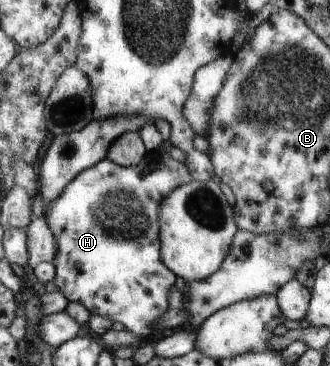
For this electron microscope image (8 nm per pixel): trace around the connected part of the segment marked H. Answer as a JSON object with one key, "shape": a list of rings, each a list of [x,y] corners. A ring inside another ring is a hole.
{"shape":[[[160,149],[146,153],[144,160],[140,161],[136,166],[123,167],[112,162],[109,157],[103,158],[100,162],[89,166],[87,169],[81,170],[65,189],[62,190],[60,196],[54,199],[47,208],[44,218],[47,225],[51,228],[56,239],[57,249],[53,258],[55,268],[54,284],[59,291],[69,300],[70,303],[82,303],[91,315],[100,315],[108,318],[113,322],[122,322],[126,328],[125,338],[133,339],[135,343],[142,344],[152,334],[163,333],[168,334],[168,329],[156,329],[157,320],[169,309],[167,292],[171,286],[174,287],[176,275],[165,265],[161,258],[160,243],[160,210],[161,202],[165,200],[169,194],[181,184],[190,182],[193,175],[190,174],[188,167],[174,158],[170,157],[165,151]]]}

